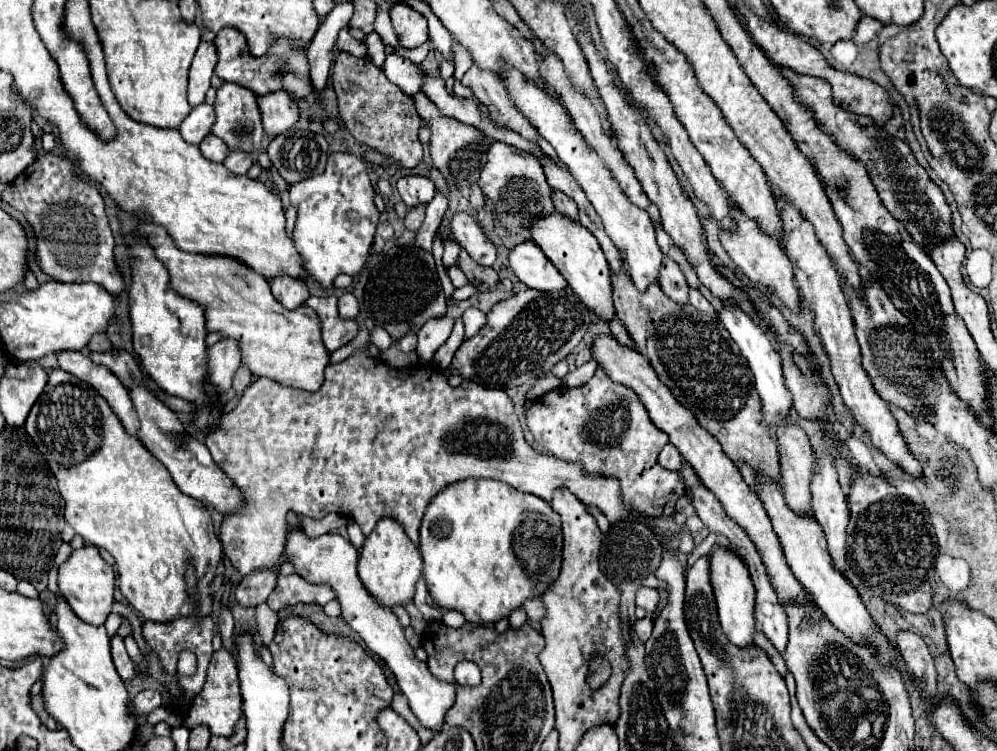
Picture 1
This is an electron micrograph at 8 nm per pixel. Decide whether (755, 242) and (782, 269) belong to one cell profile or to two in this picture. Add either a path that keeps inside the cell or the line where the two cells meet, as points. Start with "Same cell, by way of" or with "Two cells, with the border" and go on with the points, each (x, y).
Same cell, by way of (770, 253)

